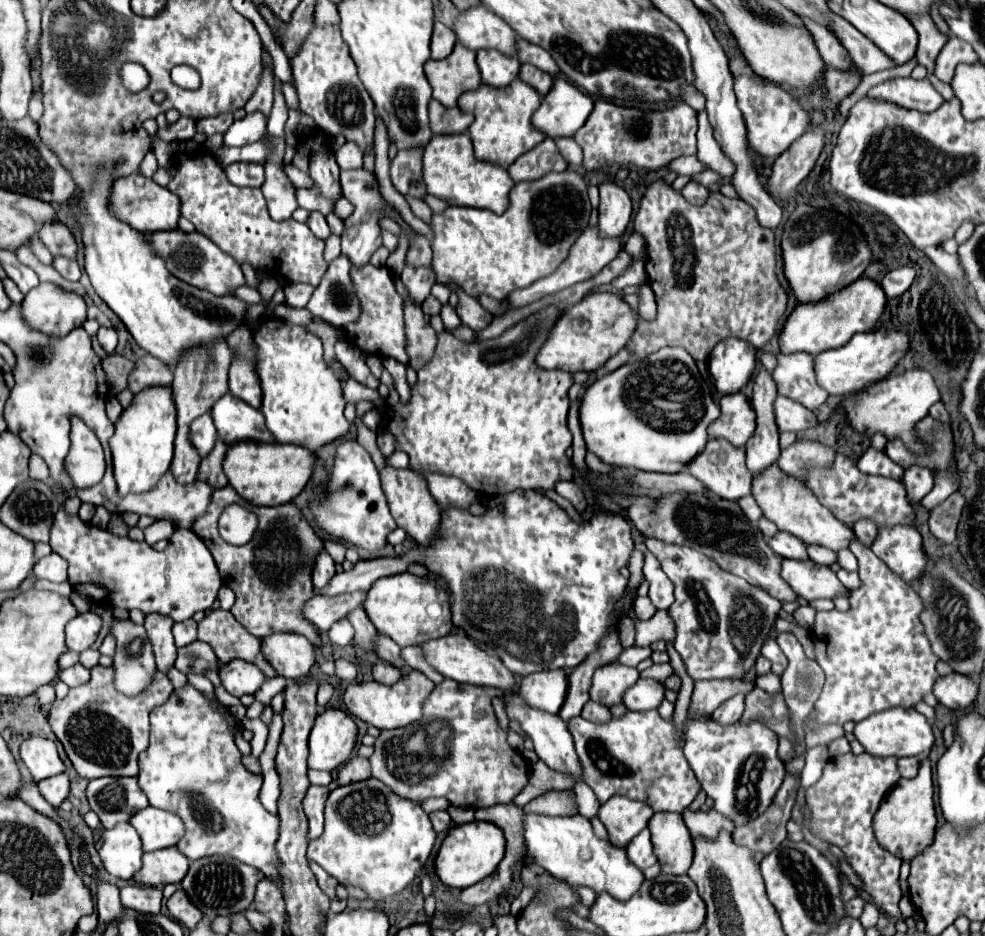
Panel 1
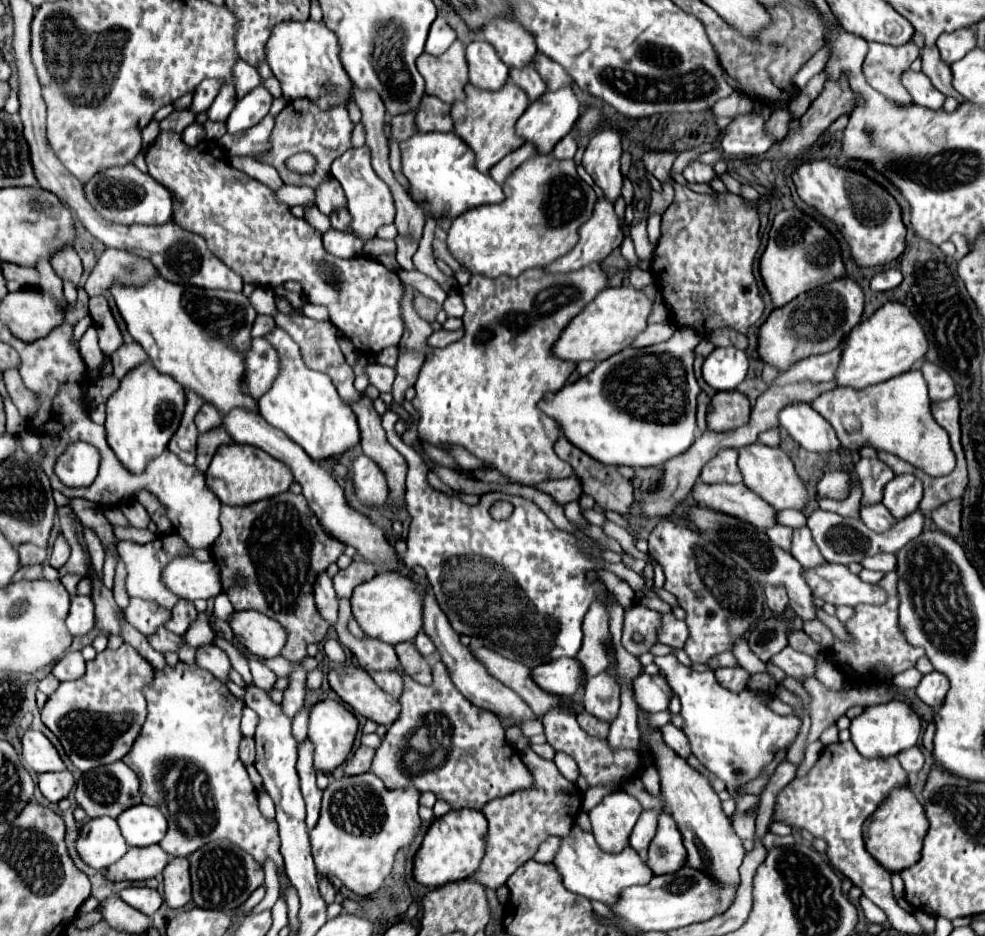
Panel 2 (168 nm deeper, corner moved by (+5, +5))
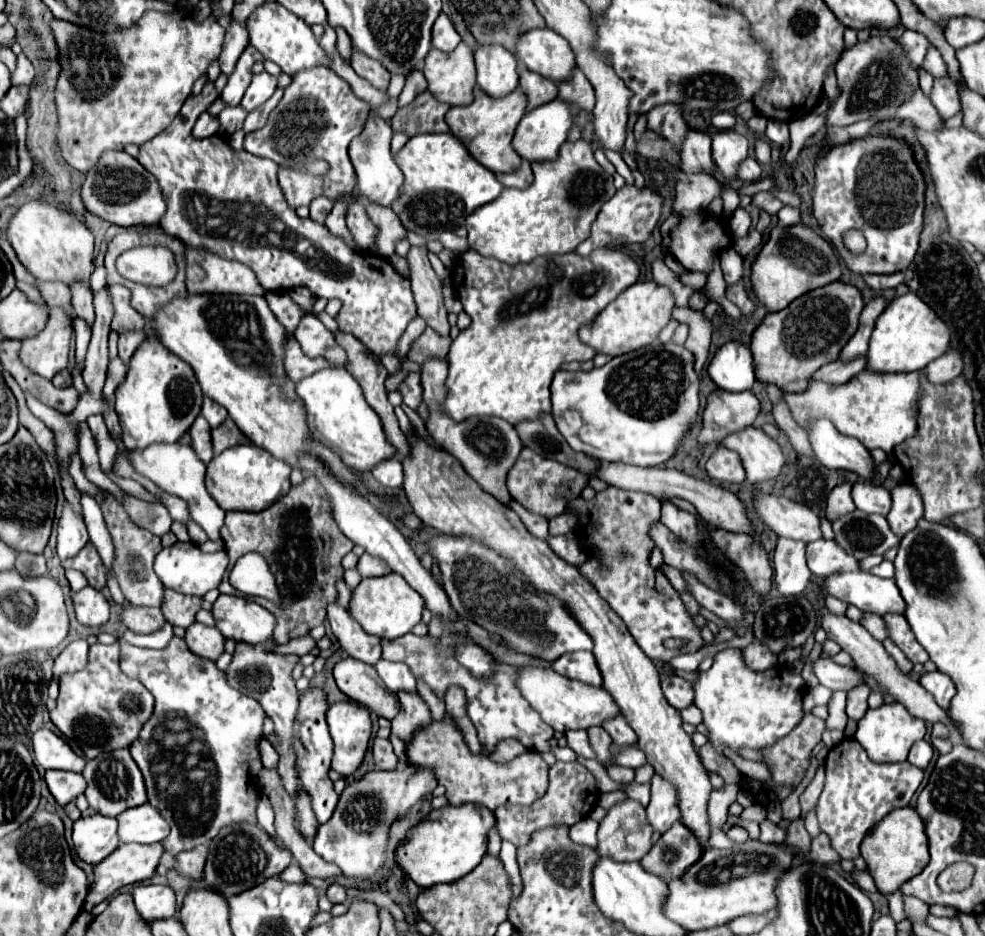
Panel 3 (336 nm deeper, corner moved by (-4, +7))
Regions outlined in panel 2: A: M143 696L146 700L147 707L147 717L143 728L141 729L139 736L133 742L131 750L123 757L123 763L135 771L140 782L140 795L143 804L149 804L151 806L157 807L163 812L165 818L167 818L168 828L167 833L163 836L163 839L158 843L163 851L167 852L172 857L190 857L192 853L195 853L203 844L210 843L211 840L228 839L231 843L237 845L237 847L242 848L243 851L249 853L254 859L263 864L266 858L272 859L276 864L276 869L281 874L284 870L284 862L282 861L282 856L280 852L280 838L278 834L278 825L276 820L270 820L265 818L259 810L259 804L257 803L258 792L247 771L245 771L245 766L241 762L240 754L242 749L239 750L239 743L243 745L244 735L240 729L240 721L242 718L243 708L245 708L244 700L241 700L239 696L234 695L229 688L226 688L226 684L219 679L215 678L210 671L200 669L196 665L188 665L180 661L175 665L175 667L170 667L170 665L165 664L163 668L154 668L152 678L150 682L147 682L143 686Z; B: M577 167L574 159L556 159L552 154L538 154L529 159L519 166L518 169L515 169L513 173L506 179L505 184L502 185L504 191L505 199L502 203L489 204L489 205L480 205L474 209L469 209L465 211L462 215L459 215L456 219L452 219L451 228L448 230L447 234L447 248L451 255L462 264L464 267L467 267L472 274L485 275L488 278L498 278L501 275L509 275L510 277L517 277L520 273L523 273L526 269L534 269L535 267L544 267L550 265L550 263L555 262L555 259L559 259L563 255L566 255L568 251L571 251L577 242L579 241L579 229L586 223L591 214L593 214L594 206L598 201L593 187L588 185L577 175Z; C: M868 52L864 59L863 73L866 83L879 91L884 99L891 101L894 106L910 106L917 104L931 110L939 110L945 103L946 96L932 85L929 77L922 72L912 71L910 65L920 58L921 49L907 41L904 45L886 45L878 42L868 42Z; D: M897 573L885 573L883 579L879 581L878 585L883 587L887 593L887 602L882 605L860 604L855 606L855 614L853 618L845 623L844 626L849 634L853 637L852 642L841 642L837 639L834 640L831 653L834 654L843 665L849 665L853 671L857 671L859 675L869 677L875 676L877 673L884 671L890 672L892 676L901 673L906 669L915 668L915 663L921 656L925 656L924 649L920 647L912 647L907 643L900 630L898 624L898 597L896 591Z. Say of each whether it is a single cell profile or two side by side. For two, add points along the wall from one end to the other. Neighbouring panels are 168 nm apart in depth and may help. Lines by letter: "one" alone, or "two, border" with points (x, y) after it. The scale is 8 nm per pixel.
A: one
B: one
C: two, border (909, 67), (901, 75), (901, 84), (914, 103)
D: one

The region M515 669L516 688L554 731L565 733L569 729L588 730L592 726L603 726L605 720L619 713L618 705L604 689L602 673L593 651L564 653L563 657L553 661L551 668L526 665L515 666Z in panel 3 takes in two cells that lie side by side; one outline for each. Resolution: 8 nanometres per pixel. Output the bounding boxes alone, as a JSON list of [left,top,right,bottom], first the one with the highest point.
[[551,651,603,687],[515,665,619,733]]

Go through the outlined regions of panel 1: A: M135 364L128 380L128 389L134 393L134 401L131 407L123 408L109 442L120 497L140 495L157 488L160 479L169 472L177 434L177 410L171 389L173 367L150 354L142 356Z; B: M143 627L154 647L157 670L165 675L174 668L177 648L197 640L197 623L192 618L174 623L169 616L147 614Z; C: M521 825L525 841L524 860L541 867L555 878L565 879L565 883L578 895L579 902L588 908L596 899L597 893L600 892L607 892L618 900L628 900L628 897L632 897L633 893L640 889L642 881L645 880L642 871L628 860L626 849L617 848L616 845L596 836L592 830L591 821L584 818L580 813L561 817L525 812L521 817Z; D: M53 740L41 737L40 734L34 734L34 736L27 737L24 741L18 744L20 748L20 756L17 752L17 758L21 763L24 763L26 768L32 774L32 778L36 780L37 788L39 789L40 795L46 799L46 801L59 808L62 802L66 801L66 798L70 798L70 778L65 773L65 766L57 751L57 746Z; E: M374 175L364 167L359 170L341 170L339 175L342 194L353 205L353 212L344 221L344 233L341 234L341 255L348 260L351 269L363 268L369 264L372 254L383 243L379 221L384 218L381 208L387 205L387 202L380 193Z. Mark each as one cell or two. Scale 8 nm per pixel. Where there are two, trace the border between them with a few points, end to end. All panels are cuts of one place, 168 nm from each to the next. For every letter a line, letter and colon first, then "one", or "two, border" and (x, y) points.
A: two, border (170, 387), (153, 386), (134, 395)
B: two, border (175, 623), (171, 627), (171, 634), (177, 647)
C: two, border (569, 885), (587, 885), (597, 892)
D: two, border (64, 773), (56, 773), (44, 777), (37, 782)
E: one

